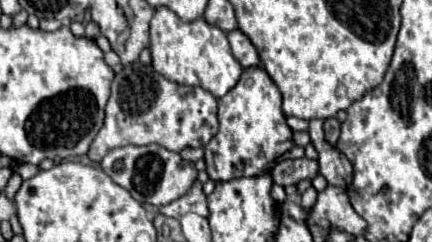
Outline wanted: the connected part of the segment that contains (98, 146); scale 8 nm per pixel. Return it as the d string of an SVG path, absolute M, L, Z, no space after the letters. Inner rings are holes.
M143 62L123 66L111 84L111 98L105 108L105 124L91 142L87 152L91 162L101 162L103 156L121 146L159 144L167 150L181 152L183 148L205 146L217 130L217 98L201 86L175 84Z

